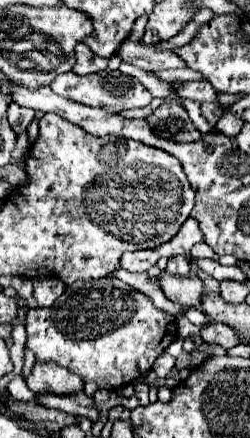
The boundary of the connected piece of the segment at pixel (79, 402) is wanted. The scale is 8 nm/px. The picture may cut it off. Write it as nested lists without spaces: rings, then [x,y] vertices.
[[[79,391],[77,395],[37,395],[39,405],[53,407],[71,415],[87,417],[89,421],[99,421],[99,409],[91,395],[85,395],[85,391]]]

